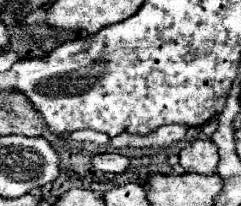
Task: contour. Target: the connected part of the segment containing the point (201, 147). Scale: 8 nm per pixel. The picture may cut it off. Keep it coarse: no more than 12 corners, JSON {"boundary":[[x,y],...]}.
{"boundary":[[194,140],[180,150],[186,172],[214,174],[218,148]]}

